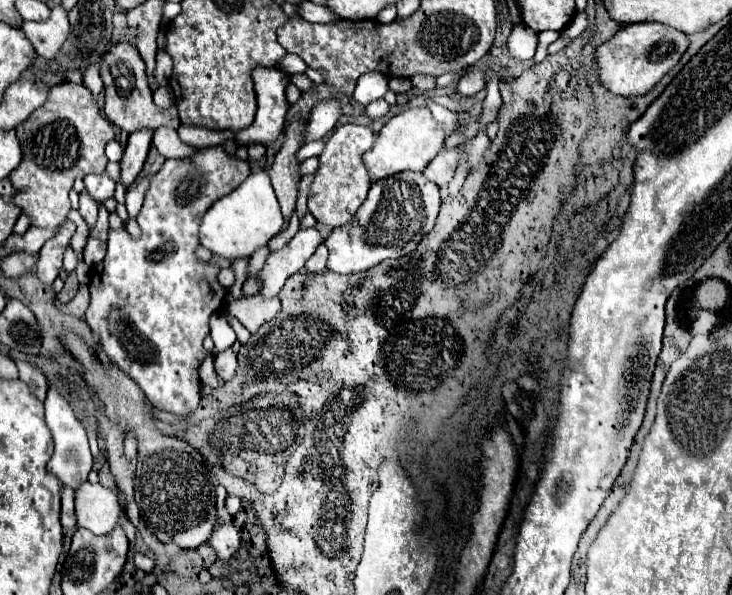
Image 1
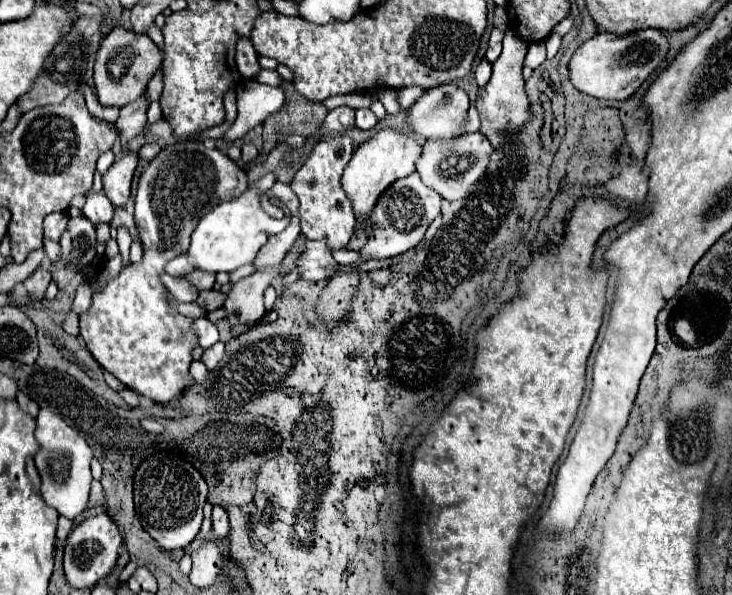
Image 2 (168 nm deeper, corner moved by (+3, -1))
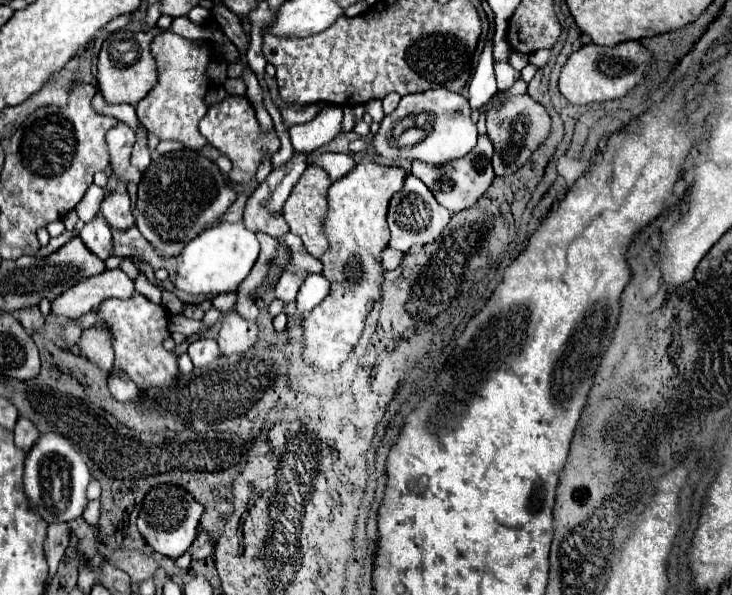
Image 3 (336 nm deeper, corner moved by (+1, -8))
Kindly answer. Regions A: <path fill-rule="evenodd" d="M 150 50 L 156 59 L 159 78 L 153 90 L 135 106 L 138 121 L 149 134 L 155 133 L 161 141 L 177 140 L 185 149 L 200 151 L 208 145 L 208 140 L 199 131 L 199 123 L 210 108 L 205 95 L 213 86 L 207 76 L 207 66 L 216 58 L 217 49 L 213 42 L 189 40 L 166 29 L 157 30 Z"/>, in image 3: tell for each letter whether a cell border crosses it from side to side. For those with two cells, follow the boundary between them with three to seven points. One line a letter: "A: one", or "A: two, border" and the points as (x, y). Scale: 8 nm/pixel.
A: one

